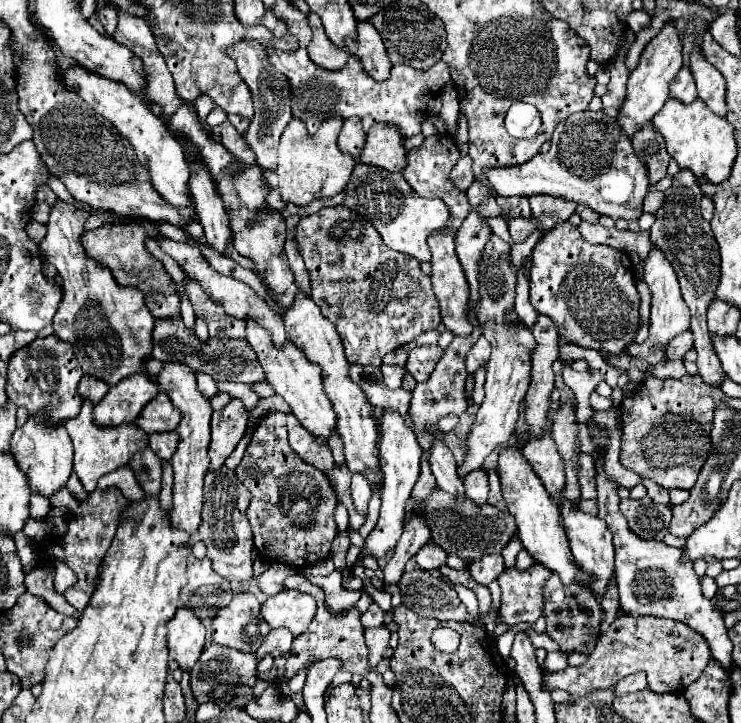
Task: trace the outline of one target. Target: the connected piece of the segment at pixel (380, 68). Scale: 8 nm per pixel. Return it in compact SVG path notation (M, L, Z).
M358 21L358 39L348 41L346 49L362 61L364 71L372 79L386 81L390 77L392 63L388 59L386 47L384 47L380 35L372 29L372 25L368 21Z

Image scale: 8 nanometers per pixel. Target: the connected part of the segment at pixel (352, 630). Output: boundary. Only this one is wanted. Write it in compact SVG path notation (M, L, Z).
M290 575L288 579L284 579L284 589L298 589L302 593L308 593L316 599L316 615L312 617L310 627L298 635L292 643L292 651L288 655L286 661L286 669L284 669L284 681L290 681L300 669L306 669L308 663L316 663L328 657L336 657L342 661L340 669L342 671L350 671L350 673L366 673L368 671L368 651L366 651L366 643L364 643L364 629L360 627L361 613L356 607L348 609L346 613L332 613L326 603L324 603L324 593L320 587L312 585L306 577L302 575Z

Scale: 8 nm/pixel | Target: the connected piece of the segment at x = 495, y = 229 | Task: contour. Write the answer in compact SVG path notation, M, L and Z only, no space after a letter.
M489 217L487 218L487 221L493 234L498 235L501 239L508 242L512 246L512 243L514 242L509 234L508 222L498 217Z

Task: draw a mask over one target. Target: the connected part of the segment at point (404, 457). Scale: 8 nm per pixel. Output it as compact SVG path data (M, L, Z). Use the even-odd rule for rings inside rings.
M384 409L378 425L380 425L380 469L384 473L382 509L380 509L380 519L378 519L376 529L370 533L370 537L366 539L366 545L362 549L362 555L372 553L376 559L384 557L402 535L404 505L412 493L414 483L418 481L420 459L422 459L422 447L418 445L414 431L404 425L404 419L400 413L396 413L392 409Z

